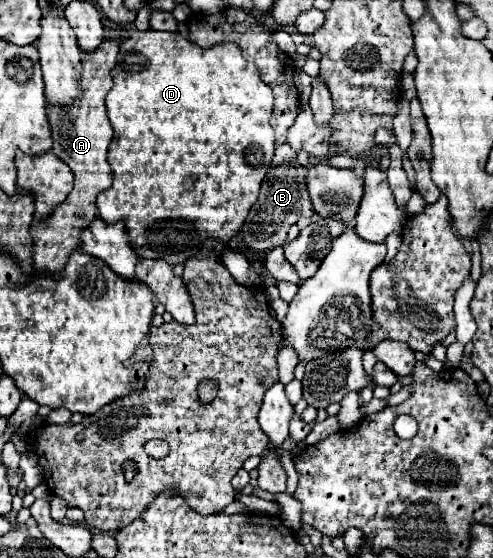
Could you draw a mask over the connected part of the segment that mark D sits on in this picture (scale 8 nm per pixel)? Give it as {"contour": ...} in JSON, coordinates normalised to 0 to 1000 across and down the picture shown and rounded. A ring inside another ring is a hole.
{"contour":[[[298,50],[298,54],[274,54],[270,65],[262,65],[245,79],[237,115],[225,136],[229,136],[229,158],[217,168],[217,204],[233,233],[233,244],[221,262],[217,290],[225,294],[225,305],[229,305],[229,330],[225,337],[201,344],[197,351],[201,387],[221,401],[237,394],[254,398],[258,423],[262,423],[262,434],[278,462],[327,462],[343,470],[347,477],[375,473],[375,466],[400,459],[408,448],[408,437],[420,427],[444,427],[452,434],[465,434],[485,416],[493,394],[501,391],[505,373],[517,366],[525,351],[525,333],[546,305],[554,269],[558,269],[558,240],[554,240],[554,229],[546,226],[546,211],[554,197],[554,168],[550,168],[550,158],[525,140],[521,118],[501,111],[489,97],[489,86],[473,75],[452,75],[452,79],[432,79],[428,86],[408,86],[391,79],[387,72],[371,68],[363,57],[327,57],[327,54]]]}

